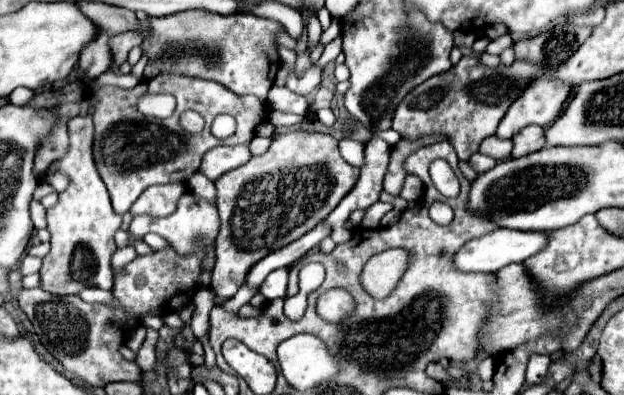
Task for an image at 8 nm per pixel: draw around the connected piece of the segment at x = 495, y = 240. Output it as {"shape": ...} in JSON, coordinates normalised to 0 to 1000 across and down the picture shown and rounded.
{"shape":[[[800,577],[780,597],[771,597],[764,608],[748,613],[732,643],[729,643],[729,678],[739,689],[796,689],[813,668],[822,663],[841,663],[851,653],[851,643],[861,643],[877,623],[877,597],[880,587],[838,587],[838,582],[816,582],[816,577]]]}

